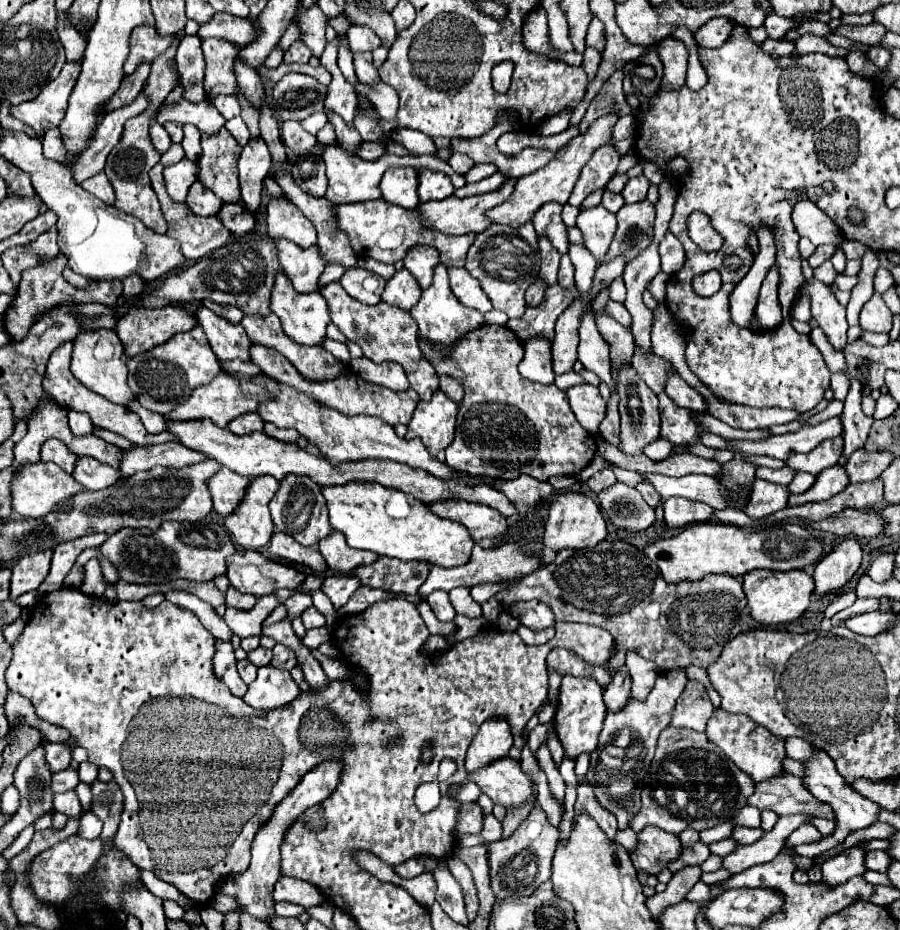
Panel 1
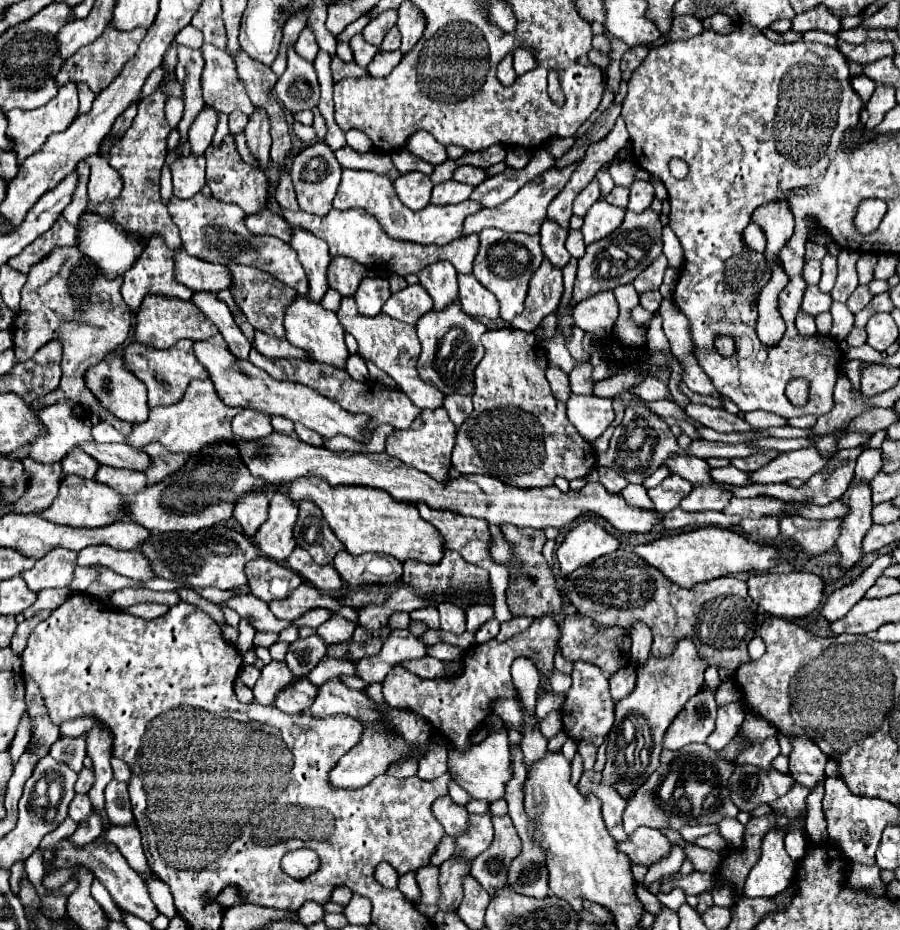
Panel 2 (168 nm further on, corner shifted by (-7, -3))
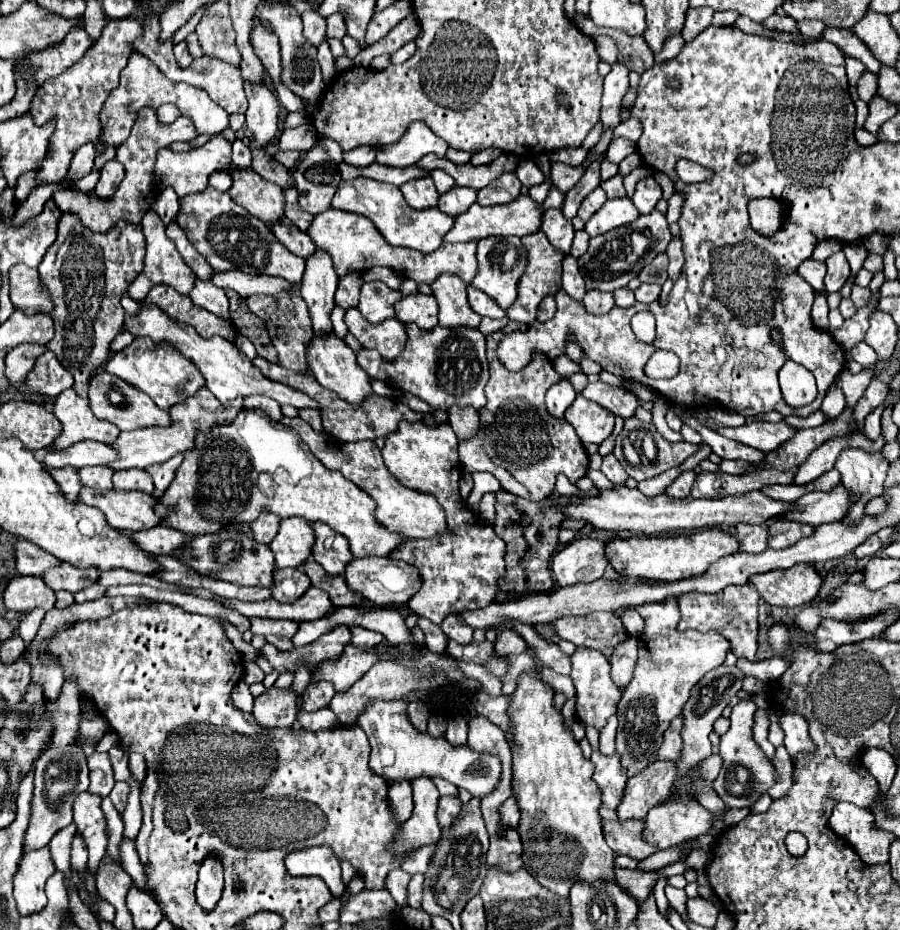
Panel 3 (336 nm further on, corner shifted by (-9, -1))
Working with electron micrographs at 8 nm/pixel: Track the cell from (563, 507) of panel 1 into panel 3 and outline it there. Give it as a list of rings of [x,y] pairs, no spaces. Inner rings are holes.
[[[580,537],[568,543],[552,559],[552,573],[558,585],[590,583],[604,575],[608,565],[606,543],[592,537]]]

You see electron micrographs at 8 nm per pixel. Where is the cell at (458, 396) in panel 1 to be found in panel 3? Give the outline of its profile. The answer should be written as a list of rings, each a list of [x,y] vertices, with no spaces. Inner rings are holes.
[[[450,407],[448,409],[448,423],[452,425],[456,437],[460,441],[472,437],[476,433],[476,429],[480,427],[478,421],[478,411],[474,407]]]

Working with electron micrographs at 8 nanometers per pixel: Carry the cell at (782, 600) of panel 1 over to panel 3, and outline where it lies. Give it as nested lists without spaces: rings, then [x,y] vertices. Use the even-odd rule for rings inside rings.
[[[798,563],[790,569],[768,571],[748,579],[760,597],[776,607],[800,607],[814,601],[822,587],[822,577],[812,565]]]

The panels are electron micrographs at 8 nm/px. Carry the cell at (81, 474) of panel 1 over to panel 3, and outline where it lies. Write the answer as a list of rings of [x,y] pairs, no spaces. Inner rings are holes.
[[[122,469],[122,471],[114,471],[112,477],[114,489],[126,489],[126,491],[144,491],[144,493],[152,493],[154,485],[152,485],[152,477],[148,471],[142,469]]]

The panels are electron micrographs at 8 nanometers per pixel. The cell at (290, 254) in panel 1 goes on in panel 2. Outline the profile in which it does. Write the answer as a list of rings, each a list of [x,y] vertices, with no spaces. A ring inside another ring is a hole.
[[[196,193],[192,199],[186,199],[186,201],[172,197],[168,203],[168,211],[172,221],[180,229],[182,245],[188,251],[188,255],[204,259],[208,263],[220,263],[220,265],[232,265],[232,263],[252,265],[264,273],[270,273],[284,285],[296,289],[300,295],[308,293],[308,279],[304,275],[304,269],[300,267],[296,251],[292,251],[288,243],[276,237],[252,235],[244,225],[246,213],[234,203],[224,203],[214,197]]]

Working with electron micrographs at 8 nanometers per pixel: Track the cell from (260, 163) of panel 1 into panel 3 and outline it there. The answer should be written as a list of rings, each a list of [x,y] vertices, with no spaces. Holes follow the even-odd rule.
[[[244,85],[248,97],[246,127],[252,133],[250,147],[266,147],[278,131],[278,99],[266,85]]]

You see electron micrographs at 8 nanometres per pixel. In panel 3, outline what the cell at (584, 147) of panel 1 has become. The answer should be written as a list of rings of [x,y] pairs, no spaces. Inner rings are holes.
[[[520,195],[518,199],[506,203],[506,205],[494,205],[494,207],[482,207],[474,203],[466,213],[460,213],[454,221],[454,227],[446,233],[444,241],[448,243],[464,243],[464,241],[480,241],[488,235],[508,237],[508,235],[530,235],[540,231],[540,219],[542,219],[542,205],[536,203],[530,195]]]

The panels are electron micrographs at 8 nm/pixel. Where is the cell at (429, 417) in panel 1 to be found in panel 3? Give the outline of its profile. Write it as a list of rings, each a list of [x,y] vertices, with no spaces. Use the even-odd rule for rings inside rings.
[[[402,421],[398,429],[390,433],[382,449],[388,471],[408,489],[434,493],[442,509],[446,509],[446,521],[450,521],[450,529],[454,529],[454,537],[408,539],[390,555],[418,567],[422,587],[408,601],[408,607],[416,615],[422,615],[436,625],[440,625],[442,617],[450,613],[484,609],[486,605],[490,605],[496,599],[498,581],[506,575],[504,541],[494,533],[492,527],[486,527],[478,515],[466,511],[460,497],[458,481],[462,469],[456,449],[458,439],[448,423],[426,425],[424,421]]]

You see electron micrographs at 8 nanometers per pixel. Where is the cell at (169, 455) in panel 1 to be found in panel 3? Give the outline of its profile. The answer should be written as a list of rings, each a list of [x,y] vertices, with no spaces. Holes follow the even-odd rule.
[[[80,441],[62,451],[48,451],[42,461],[48,467],[88,467],[88,465],[110,465],[118,459],[118,451],[112,445],[100,441]]]

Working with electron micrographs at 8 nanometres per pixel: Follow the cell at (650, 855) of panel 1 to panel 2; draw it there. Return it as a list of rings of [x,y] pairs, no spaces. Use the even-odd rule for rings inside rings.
[[[640,827],[640,829],[634,831],[632,837],[618,843],[620,853],[628,855],[628,859],[632,863],[640,863],[640,865],[646,865],[646,867],[650,867],[652,863],[666,857],[670,847],[672,845],[662,835],[662,831],[650,829],[650,827]]]

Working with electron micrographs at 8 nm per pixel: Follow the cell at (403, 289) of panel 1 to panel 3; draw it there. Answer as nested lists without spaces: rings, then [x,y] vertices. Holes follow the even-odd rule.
[[[412,293],[394,303],[396,319],[402,323],[416,323],[420,329],[432,329],[438,325],[438,305],[432,295]]]

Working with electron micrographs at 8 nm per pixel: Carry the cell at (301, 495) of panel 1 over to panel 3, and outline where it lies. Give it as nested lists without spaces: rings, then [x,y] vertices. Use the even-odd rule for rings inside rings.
[[[310,523],[314,531],[314,547],[312,557],[318,561],[326,573],[330,575],[342,575],[348,561],[352,561],[352,553],[348,547],[348,539],[338,535],[324,523]]]

